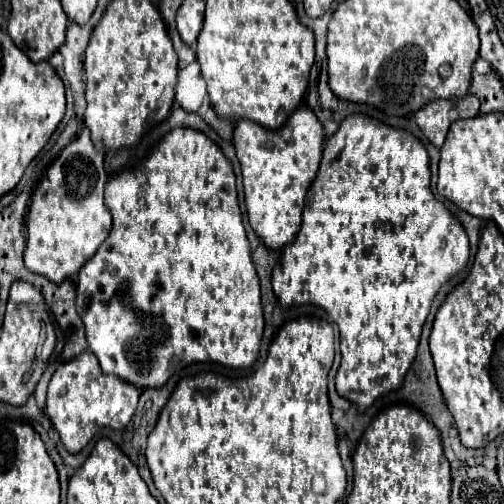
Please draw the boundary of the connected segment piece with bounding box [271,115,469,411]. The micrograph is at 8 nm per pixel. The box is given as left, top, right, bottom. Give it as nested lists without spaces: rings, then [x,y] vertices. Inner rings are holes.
[[[365,115],[347,117],[343,121],[343,125],[339,127],[339,131],[333,137],[329,137],[327,143],[325,143],[317,179],[309,187],[309,193],[307,193],[307,199],[305,199],[301,231],[297,233],[293,243],[285,245],[283,259],[273,269],[273,281],[271,281],[273,283],[273,293],[275,293],[275,297],[277,297],[281,307],[307,305],[307,303],[309,305],[319,305],[319,307],[325,309],[325,313],[339,327],[343,361],[341,361],[341,367],[339,367],[337,375],[335,375],[335,385],[337,385],[337,393],[341,397],[349,399],[351,403],[355,403],[359,411],[365,411],[369,405],[373,405],[373,401],[377,397],[397,389],[403,383],[405,373],[409,371],[409,367],[411,367],[411,363],[415,359],[417,345],[419,345],[419,335],[421,335],[423,323],[425,323],[425,319],[429,315],[429,309],[433,305],[433,299],[435,299],[439,287],[445,285],[455,273],[459,273],[469,261],[469,239],[467,239],[467,233],[465,233],[463,225],[447,211],[447,207],[435,199],[435,195],[431,193],[429,177],[431,177],[429,155],[427,155],[423,143],[417,137],[413,137],[409,131],[387,127],[387,125],[377,123],[375,119],[365,117]]]

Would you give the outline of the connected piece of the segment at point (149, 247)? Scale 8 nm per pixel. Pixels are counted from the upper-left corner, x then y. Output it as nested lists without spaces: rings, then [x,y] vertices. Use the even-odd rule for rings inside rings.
[[[173,129],[159,141],[159,145],[153,149],[153,153],[147,157],[143,165],[131,171],[121,171],[107,181],[105,205],[113,215],[113,229],[109,237],[103,241],[103,245],[95,251],[95,255],[81,267],[77,277],[77,313],[85,325],[89,349],[97,355],[101,369],[109,375],[121,377],[123,381],[135,385],[137,389],[155,389],[155,387],[163,387],[175,371],[191,363],[219,363],[233,369],[251,367],[259,357],[259,343],[263,335],[263,307],[259,295],[259,279],[251,261],[251,249],[243,229],[241,209],[237,203],[233,167],[223,155],[223,151],[213,141],[209,141],[201,131]],[[137,351],[147,351],[149,367],[145,365],[139,369],[133,363],[133,353]]]

